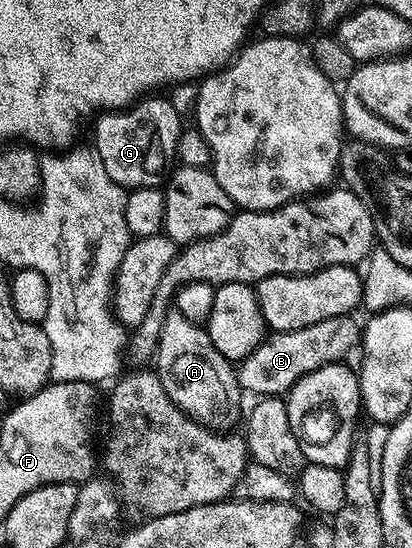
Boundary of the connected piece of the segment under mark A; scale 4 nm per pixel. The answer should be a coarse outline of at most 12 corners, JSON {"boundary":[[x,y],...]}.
{"boundary":[[170,307],[155,371],[193,420],[227,430],[243,389],[208,327]]}

